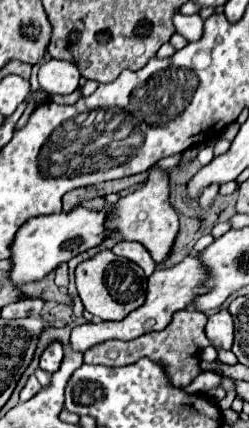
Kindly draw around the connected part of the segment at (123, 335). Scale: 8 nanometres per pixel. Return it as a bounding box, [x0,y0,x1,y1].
[71,256,207,352]

